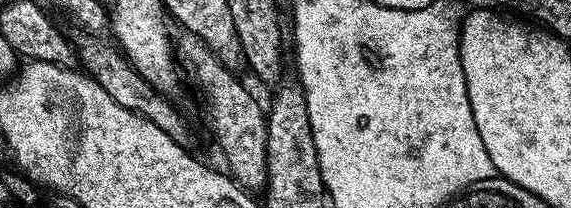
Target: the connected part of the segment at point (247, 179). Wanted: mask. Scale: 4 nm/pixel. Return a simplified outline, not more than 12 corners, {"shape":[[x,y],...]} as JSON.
{"shape":[[201,37],[181,67],[203,90],[229,174],[267,186],[265,107]]}

